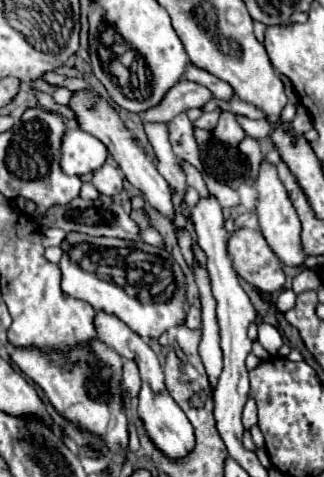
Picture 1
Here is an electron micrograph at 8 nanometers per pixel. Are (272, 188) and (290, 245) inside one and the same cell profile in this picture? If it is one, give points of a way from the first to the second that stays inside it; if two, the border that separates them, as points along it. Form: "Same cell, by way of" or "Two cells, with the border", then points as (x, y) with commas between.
Same cell, by way of (279, 228)

